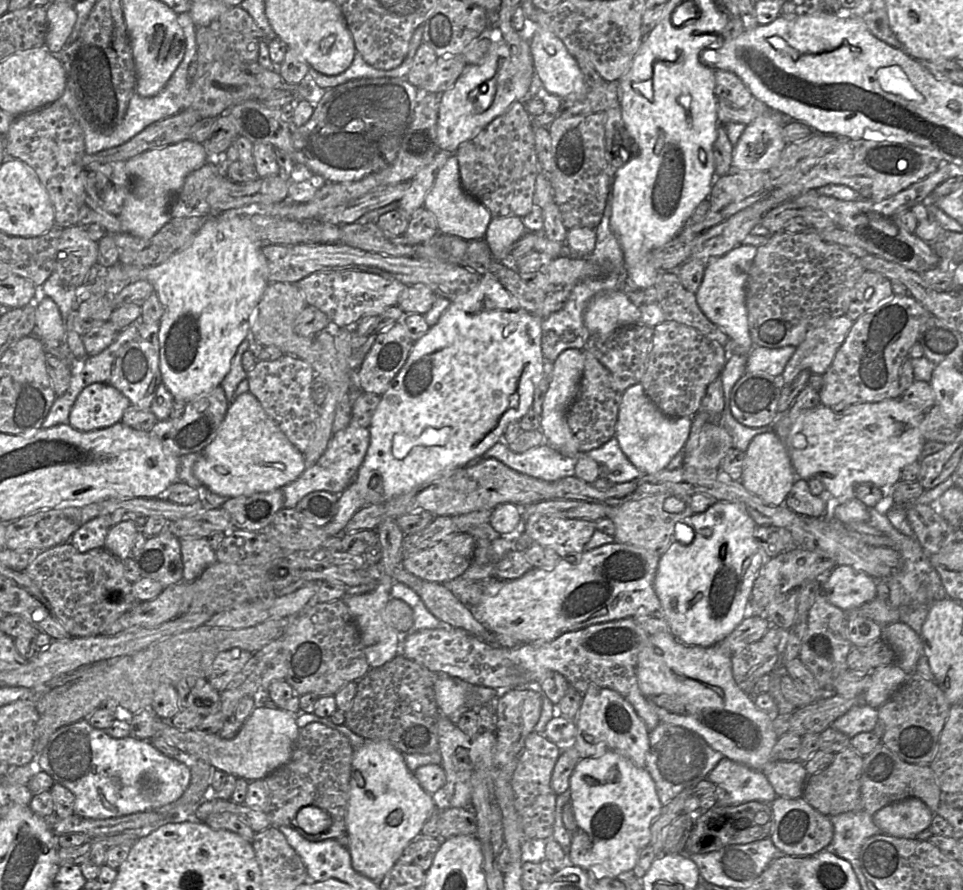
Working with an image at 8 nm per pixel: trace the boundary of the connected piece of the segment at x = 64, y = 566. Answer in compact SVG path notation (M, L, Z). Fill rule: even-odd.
M70 542L34 554L24 572L36 583L49 602L55 615L71 637L94 636L105 633L106 628L122 614L139 603L132 590L132 583L124 575L122 560L116 558L104 547L79 552Z

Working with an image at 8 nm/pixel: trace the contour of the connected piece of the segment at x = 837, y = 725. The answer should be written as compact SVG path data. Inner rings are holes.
M860 703L837 718L830 726L851 739L859 733L873 731L877 721L878 709Z

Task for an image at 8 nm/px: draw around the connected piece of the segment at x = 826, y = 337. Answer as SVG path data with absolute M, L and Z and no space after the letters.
M847 315L831 318L822 323L821 325L810 330L804 341L796 347L792 357L787 362L784 371L781 374L785 384L791 383L794 378L804 369L810 370L812 374L823 375L830 367L835 354L845 341L848 333L850 332L853 323Z

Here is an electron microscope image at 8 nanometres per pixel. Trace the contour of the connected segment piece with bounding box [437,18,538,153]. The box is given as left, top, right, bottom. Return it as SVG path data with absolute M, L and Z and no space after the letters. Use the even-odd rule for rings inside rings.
M528 18L524 23L519 32L522 38L521 55L512 56L504 40L491 42L482 62L467 64L455 84L440 94L437 120L437 144L440 150L454 153L463 142L505 113L513 103L525 101L530 95L534 64L529 43L538 24Z

